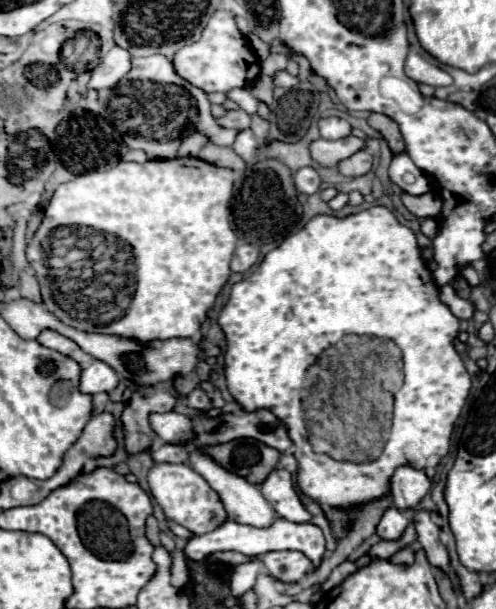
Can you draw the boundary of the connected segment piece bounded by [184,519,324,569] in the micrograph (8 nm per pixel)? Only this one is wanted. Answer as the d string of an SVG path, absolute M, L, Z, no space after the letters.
M276 519L276 523L268 529L256 529L250 525L240 525L236 521L226 521L218 529L206 535L192 537L184 547L184 555L194 561L202 561L210 553L218 553L218 551L240 551L244 555L264 555L268 551L282 551L282 549L296 549L304 553L312 561L314 569L318 569L324 555L324 535L312 523L290 523L286 519Z

